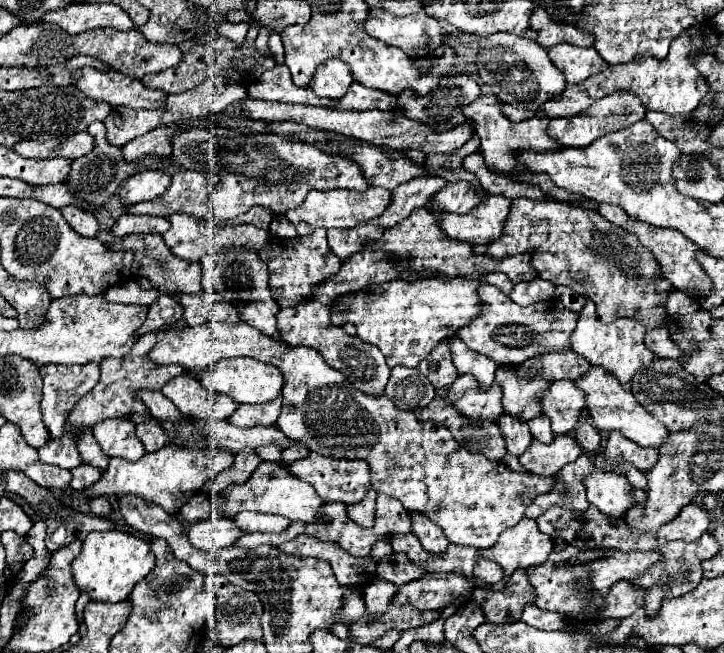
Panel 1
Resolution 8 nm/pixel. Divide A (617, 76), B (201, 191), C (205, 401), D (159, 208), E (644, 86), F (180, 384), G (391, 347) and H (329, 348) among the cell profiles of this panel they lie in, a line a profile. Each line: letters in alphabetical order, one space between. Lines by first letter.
A E
B D
C F
G
H

